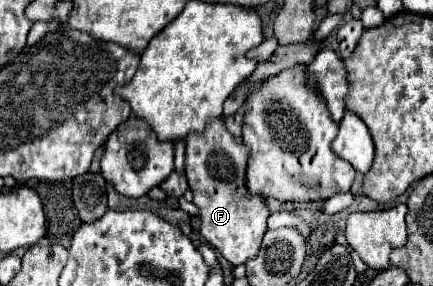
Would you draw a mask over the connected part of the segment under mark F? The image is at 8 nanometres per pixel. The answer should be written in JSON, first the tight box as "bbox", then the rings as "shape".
{"bbox":[186,117,268,265],"shape":[[[218,117],[202,133],[186,137],[186,177],[194,193],[194,205],[200,209],[200,237],[218,251],[230,265],[244,265],[260,251],[262,237],[268,231],[268,203],[260,195],[244,195],[244,171],[248,149],[236,139]]]}

